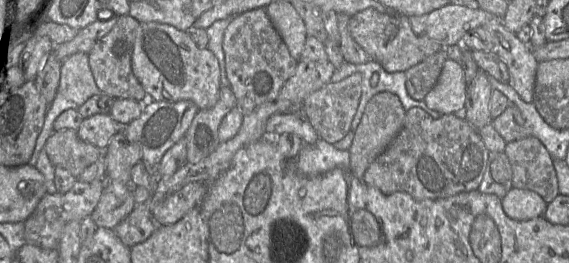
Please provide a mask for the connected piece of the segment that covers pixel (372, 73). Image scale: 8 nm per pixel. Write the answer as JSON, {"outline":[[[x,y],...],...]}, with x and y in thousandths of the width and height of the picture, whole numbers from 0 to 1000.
{"outline":[[[656,224],[638,243],[603,240],[583,285],[580,316],[596,312],[622,278],[633,278],[636,285],[636,357],[615,487],[615,498],[622,506],[629,487],[649,380],[659,357],[673,346],[696,357],[714,422],[726,407],[736,407],[761,452],[768,456],[779,445],[777,430],[752,411],[745,384],[733,384],[719,365],[714,342],[712,274],[684,278],[668,240]]]}

